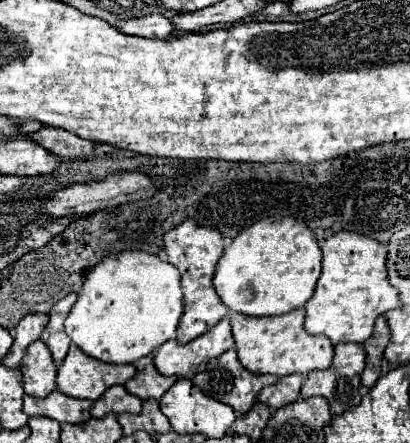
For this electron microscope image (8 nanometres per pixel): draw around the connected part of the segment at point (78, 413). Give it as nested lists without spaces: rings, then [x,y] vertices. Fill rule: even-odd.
[[[54,390],[46,398],[24,396],[24,412],[28,416],[46,416],[60,424],[84,424],[90,418],[90,400],[76,400]]]

